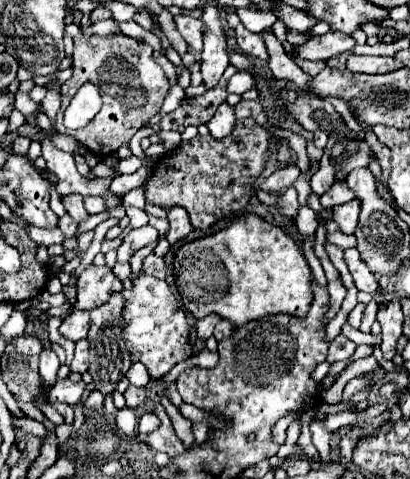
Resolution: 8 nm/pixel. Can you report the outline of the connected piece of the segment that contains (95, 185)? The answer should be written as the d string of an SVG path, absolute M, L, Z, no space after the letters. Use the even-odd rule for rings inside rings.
M35 114L29 118L29 122L25 126L19 128L19 136L27 136L31 140L41 140L42 157L47 160L47 170L53 172L57 176L57 184L55 184L55 190L61 194L61 196L67 196L67 194L81 194L81 196L99 196L99 194L107 194L109 190L109 184L111 184L111 178L103 178L103 180L97 180L97 182L87 182L75 168L75 162L73 162L73 154L67 154L67 152L61 152L57 150L49 136L39 132L39 126L35 124Z

